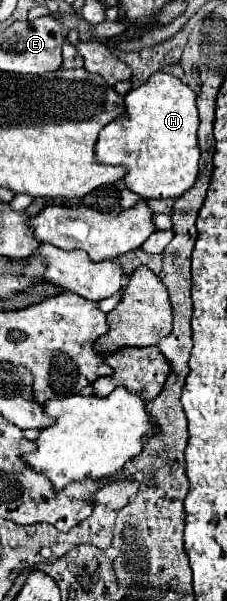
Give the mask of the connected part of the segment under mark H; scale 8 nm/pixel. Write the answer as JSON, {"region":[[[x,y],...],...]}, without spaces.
{"region":[[[157,72],[139,88],[125,96],[127,118],[109,122],[97,140],[97,160],[101,164],[127,166],[125,184],[141,198],[179,198],[197,180],[199,172],[199,116],[195,106],[197,94],[179,78]]]}

